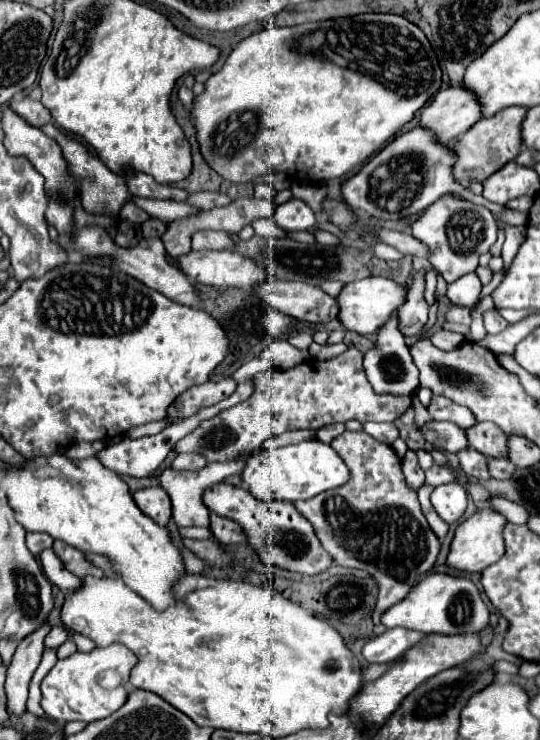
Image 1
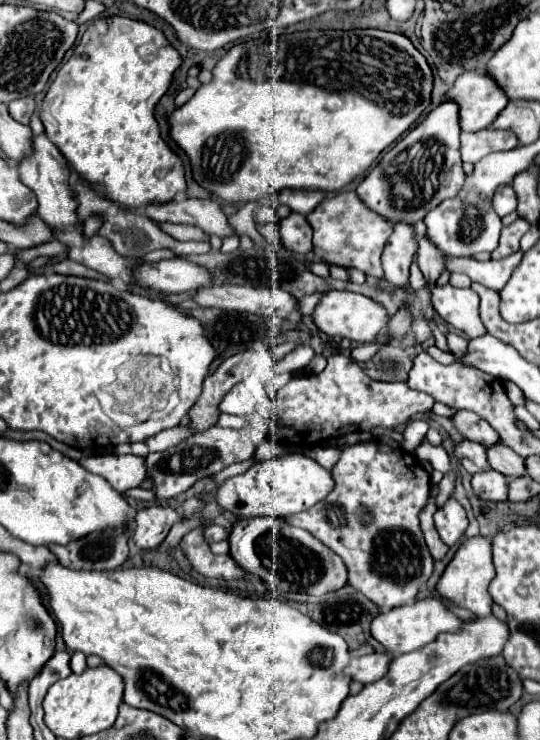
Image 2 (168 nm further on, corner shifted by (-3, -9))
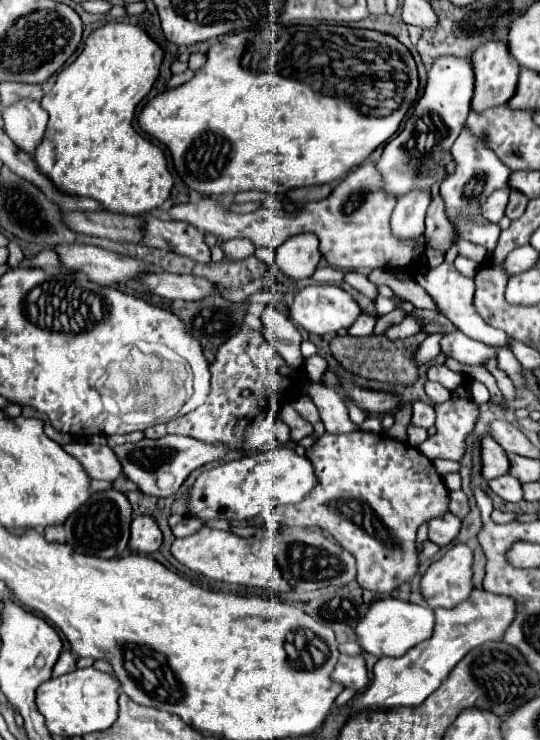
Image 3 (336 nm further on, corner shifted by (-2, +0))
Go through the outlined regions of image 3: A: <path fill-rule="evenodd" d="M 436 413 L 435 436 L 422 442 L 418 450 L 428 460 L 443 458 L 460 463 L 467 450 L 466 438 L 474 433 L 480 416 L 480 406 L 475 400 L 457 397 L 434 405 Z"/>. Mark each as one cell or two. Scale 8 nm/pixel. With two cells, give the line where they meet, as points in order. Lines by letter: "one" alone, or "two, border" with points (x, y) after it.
A: one

